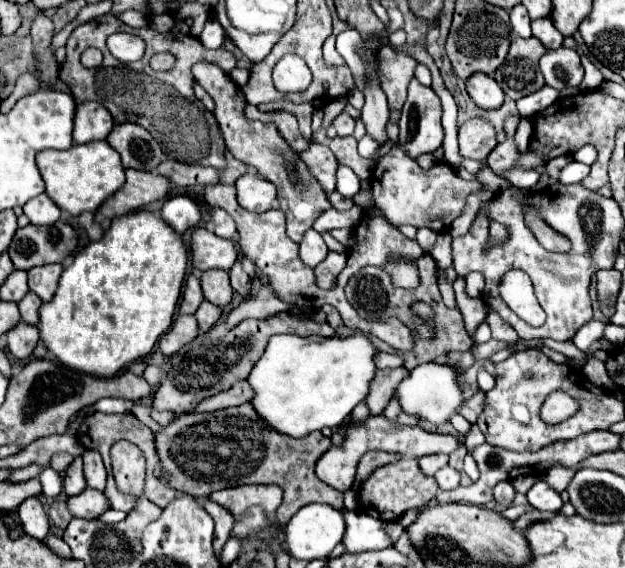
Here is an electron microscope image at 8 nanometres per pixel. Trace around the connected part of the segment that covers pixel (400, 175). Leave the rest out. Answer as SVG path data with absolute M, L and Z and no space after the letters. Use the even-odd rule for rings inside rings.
M392 146L392 150L376 164L370 182L376 206L396 228L404 224L426 228L436 220L442 220L444 228L448 228L464 212L466 198L482 190L482 184L478 180L460 178L456 170L444 162L436 162L430 170L422 170L398 146Z

